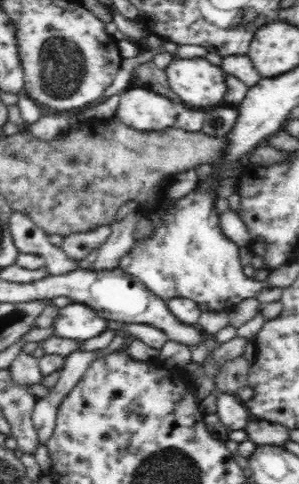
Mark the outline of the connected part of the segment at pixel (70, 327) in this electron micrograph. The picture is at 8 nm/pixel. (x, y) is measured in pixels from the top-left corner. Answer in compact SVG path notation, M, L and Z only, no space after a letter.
M73 301L59 308L52 326L55 336L84 342L103 333L107 329L107 322L92 307Z

